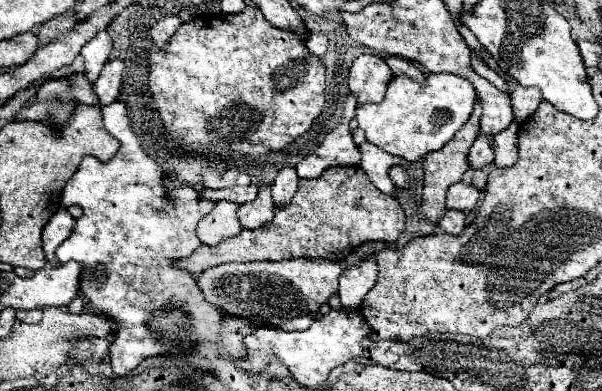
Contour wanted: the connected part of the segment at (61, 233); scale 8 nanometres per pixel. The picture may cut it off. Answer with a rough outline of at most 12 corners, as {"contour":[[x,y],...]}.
{"contour":[[56,212],[42,232],[46,260],[58,266],[56,248],[72,234],[74,218]]}

